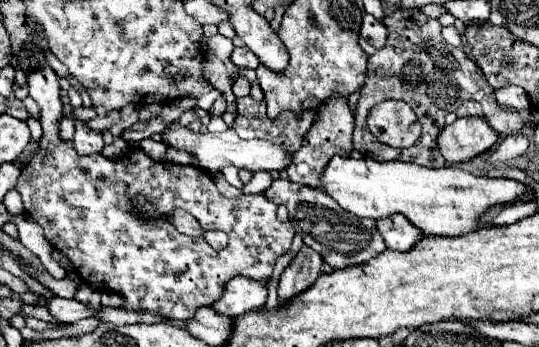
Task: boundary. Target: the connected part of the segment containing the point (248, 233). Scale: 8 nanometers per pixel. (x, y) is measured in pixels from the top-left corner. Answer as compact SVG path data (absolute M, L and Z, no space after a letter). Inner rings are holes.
M38 65L38 69L34 69L34 73L28 75L28 87L30 87L30 97L40 105L42 109L42 129L44 129L44 135L40 139L40 147L36 151L36 155L32 157L32 161L22 169L22 175L18 177L18 183L16 183L16 189L18 193L22 195L22 201L24 201L24 211L34 219L38 221L42 227L44 227L44 237L50 241L50 245L58 251L62 251L74 265L74 269L78 271L78 275L82 277L84 283L88 283L90 287L98 289L98 291L112 291L112 293L118 293L122 299L124 299L124 309L148 309L148 311L156 311L158 315L162 317L170 317L170 319L190 319L194 317L194 313L200 309L200 307L210 307L214 301L218 301L218 297L224 293L224 287L226 283L236 277L236 275L246 275L246 277L252 277L256 281L264 281L264 279L270 279L272 277L272 271L274 271L274 265L276 265L276 259L284 253L290 251L290 245L292 245L292 237L294 237L294 227L290 225L290 221L282 223L278 221L276 217L276 205L272 201L268 201L264 195L242 195L240 199L226 199L220 195L220 191L216 189L212 177L204 171L204 169L198 169L198 167L192 167L192 165L176 165L176 163L158 163L158 161L152 161L142 149L132 149L128 155L124 157L118 157L118 159L106 159L102 157L100 153L94 153L94 155L78 155L72 147L72 143L64 143L60 137L58 137L58 123L62 119L62 101L60 101L60 85L58 85L58 75L52 71L50 65ZM170 209L186 209L190 215L196 217L196 221L200 223L200 227L204 231L210 231L210 229L220 229L228 235L228 247L224 247L222 251L214 251L206 241L204 237L188 237L188 235L182 235L178 233L166 219L166 213Z

